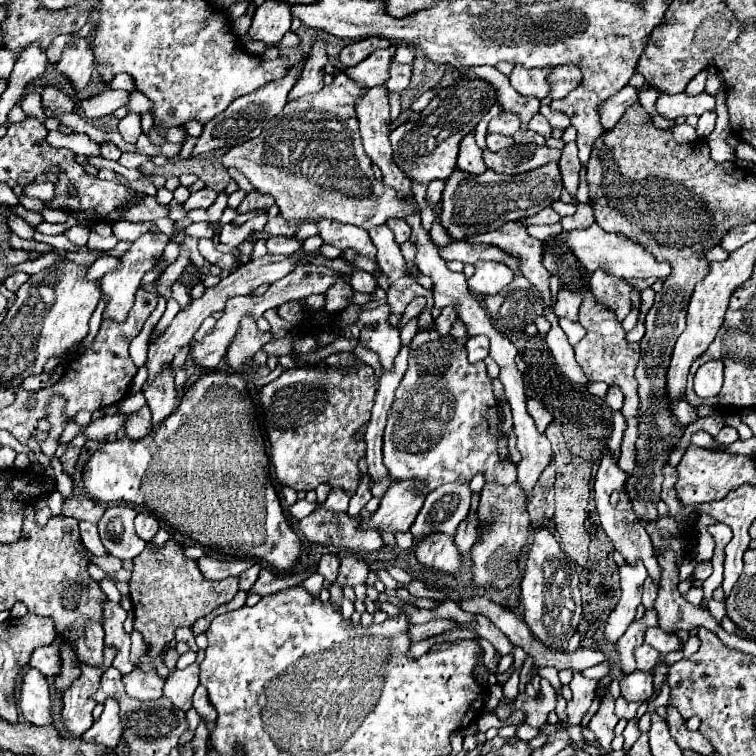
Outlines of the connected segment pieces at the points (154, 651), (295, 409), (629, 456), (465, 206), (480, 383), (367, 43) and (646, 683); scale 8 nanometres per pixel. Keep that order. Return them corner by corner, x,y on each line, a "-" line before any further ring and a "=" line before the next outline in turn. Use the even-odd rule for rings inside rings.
168,540
164,544
164,548
154,550
150,544
146,546
146,550
134,558
134,566
132,578
129,581
129,596
132,600
134,613
134,630
138,630
144,636
144,642
148,644
148,656
158,656
162,652
162,648
174,638
174,630
180,626
192,626
198,618
210,614
212,610
216,610
220,604
230,602
236,592
238,592
238,578
226,578
220,582
208,582
198,566
196,560
190,560
184,556
182,546
174,540
=
360,364
356,372
340,372
340,370
334,370
334,368
328,368
328,370
316,370
316,368
292,368
292,370
284,370
274,382
262,386
262,390
258,392
258,400
260,400
260,406
262,406
262,418
264,418
264,426
266,426
266,434
268,434
268,442
270,442
270,460
272,460
272,466
274,466
274,474
276,474
276,480
284,486
290,486
294,490
316,490
318,484
326,482
330,484
332,488
344,488
344,490
350,490
350,494
356,492
358,488
358,458
366,452
366,444
364,442
356,442
354,440
354,434
356,430
370,420
370,410
372,410
372,402
374,402
374,368
368,366
368,364
=
582,282
582,284
578,284
578,288
582,288
582,292
584,292
584,302
580,306
578,322
586,328
586,336
574,346
576,362
580,364
586,378
590,378
592,382
616,384
616,386
620,386
620,390
624,394
622,414
626,418
626,430
624,430
624,436
622,436
618,466
630,478
636,470
636,440
638,440
638,434
640,434
640,430
638,430
640,398
638,398
638,386
636,386
636,378
634,378
634,370
636,370
636,364
638,364
638,358
640,358
640,344
628,344
624,340
626,332
622,330
622,324
616,320
616,316
610,310
604,310
604,306
596,306
596,300
592,298
592,294
588,294
588,284
=
556,162
544,164
540,168
516,176
504,176
494,172
492,178
488,174
476,176
456,168
446,180
442,192
440,224
452,240
468,240
476,234
496,230
504,226
504,222
538,214
542,208
550,206
554,200
560,198
560,190
562,190
562,176
=
426,330
414,336
410,344
408,370
396,388
396,398
392,410
388,412
388,422
384,430
384,466
388,466
394,482
418,480
420,496
426,496
440,484
464,482
468,484
476,474
486,478
486,484
510,486
516,480
516,464
500,458
498,440
500,418
498,402
492,390
492,378
486,372
484,362
470,364
466,350
454,342
452,336
440,336
436,330
=
370,36
370,38
364,38
364,40
358,40
358,42
352,42
352,44
344,46
340,50
340,62
342,62
344,68
350,68
350,66
356,66
358,62
362,62
364,58
368,58
374,50
388,48
388,46
390,46
390,40
=
640,670
632,672
632,674
626,674
622,680
620,680
620,688
622,688
622,696
628,700
628,702
644,702
652,696
652,674
644,674

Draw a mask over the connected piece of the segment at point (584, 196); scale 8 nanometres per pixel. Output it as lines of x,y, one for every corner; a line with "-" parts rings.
582,166
582,170
580,170
580,184
578,184
578,192
576,192
576,200
590,204
590,198
588,198
588,184
586,184
584,174
586,174
586,168

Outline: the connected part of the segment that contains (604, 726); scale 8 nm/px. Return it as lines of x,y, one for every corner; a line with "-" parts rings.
606,686
600,710
588,722
588,728
596,734
596,740
598,740
600,748
604,748
606,752
612,750
610,742
614,738
614,726
616,726
616,722
618,722
618,718
614,714
614,700
608,696
608,686

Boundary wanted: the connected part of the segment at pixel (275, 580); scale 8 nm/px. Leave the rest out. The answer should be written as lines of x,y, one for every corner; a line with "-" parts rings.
262,570
256,584
250,588
248,594
260,594
260,596
268,596
268,594
274,594
274,592
280,592
284,588
290,588
290,586
296,586
300,584
304,578
308,578
310,574
308,572
300,572
300,574
290,574
290,576
276,576
274,572
270,570

